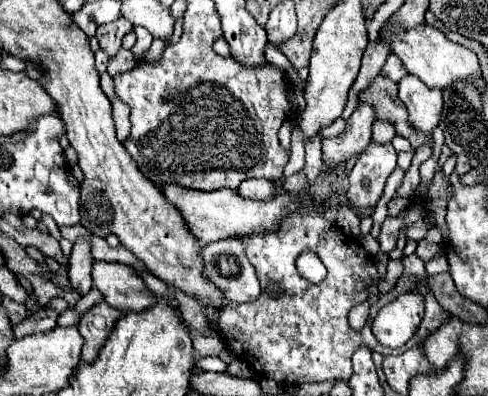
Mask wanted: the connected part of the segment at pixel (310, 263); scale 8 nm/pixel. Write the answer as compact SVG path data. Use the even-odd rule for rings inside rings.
M305 249L297 257L297 269L299 269L301 277L305 277L313 284L319 284L327 275L327 270L319 257L309 249Z

